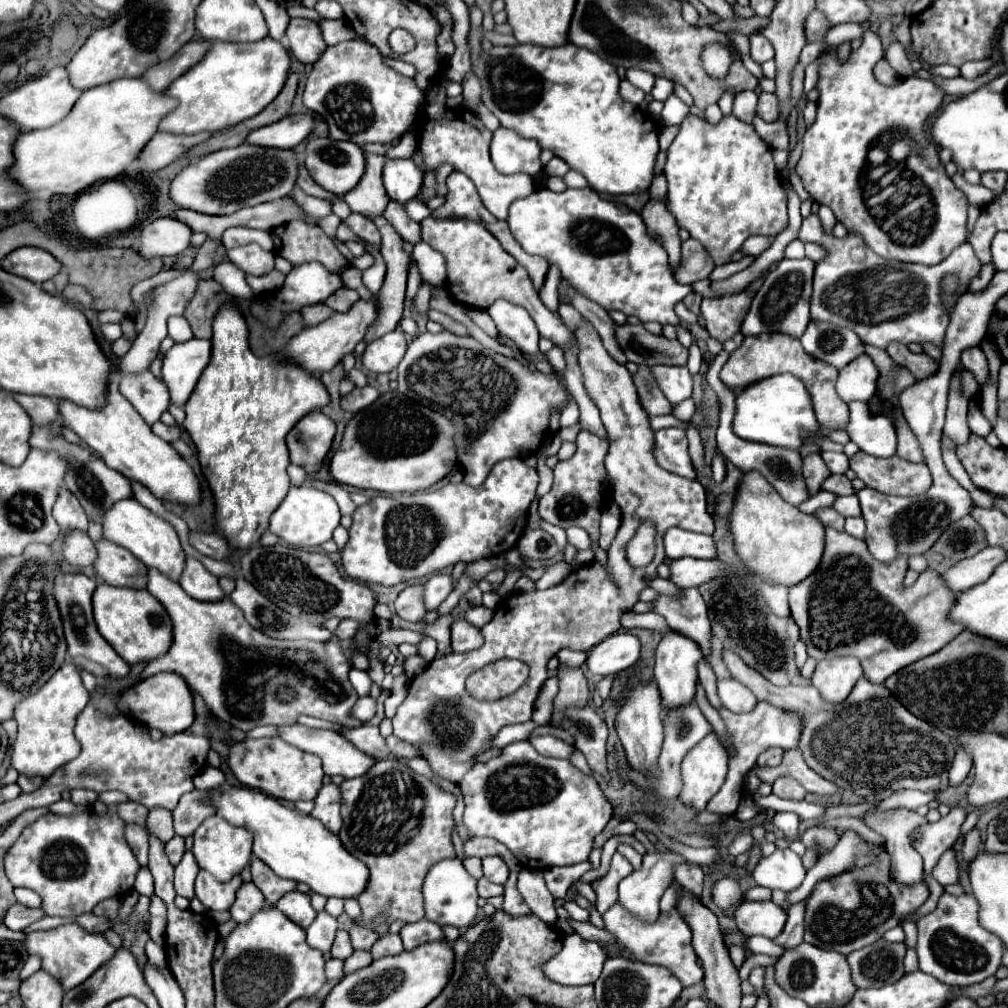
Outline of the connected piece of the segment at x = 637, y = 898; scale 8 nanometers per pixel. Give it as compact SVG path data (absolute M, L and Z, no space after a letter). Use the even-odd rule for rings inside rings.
M646 853L644 855L644 861L642 861L642 867L638 871L632 871L626 879L620 881L620 887L618 887L618 903L630 911L638 921L644 921L644 923L654 923L660 915L660 909L658 909L658 901L662 897L662 893L666 891L666 887L670 885L670 881L674 879L672 877L672 867L676 863L684 861L678 853Z

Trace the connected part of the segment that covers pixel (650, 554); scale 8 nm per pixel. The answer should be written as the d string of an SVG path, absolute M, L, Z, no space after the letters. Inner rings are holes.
M646 519L646 521L642 521L638 531L630 539L630 543L626 545L626 559L636 569L646 567L654 559L654 549L656 549L654 523L650 519ZM648 537L650 537L650 543L648 543Z

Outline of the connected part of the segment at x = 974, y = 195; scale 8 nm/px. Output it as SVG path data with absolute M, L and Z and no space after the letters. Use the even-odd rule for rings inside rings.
M956 173L956 175L952 177L952 181L954 181L954 185L956 185L958 189L962 189L962 191L966 193L970 205L984 207L984 205L988 205L988 203L994 199L994 191L992 191L992 189L988 189L988 187L984 187L984 185L978 185L978 187L976 187L976 185L970 185L970 183L964 181L964 177L962 177L960 173Z

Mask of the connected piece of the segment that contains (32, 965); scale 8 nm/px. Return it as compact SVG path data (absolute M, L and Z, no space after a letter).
M30 955L28 961L26 961L26 965L24 965L24 969L20 971L20 979L22 979L22 981L28 979L28 977L34 975L38 969L40 969L40 957L38 957L38 955Z

